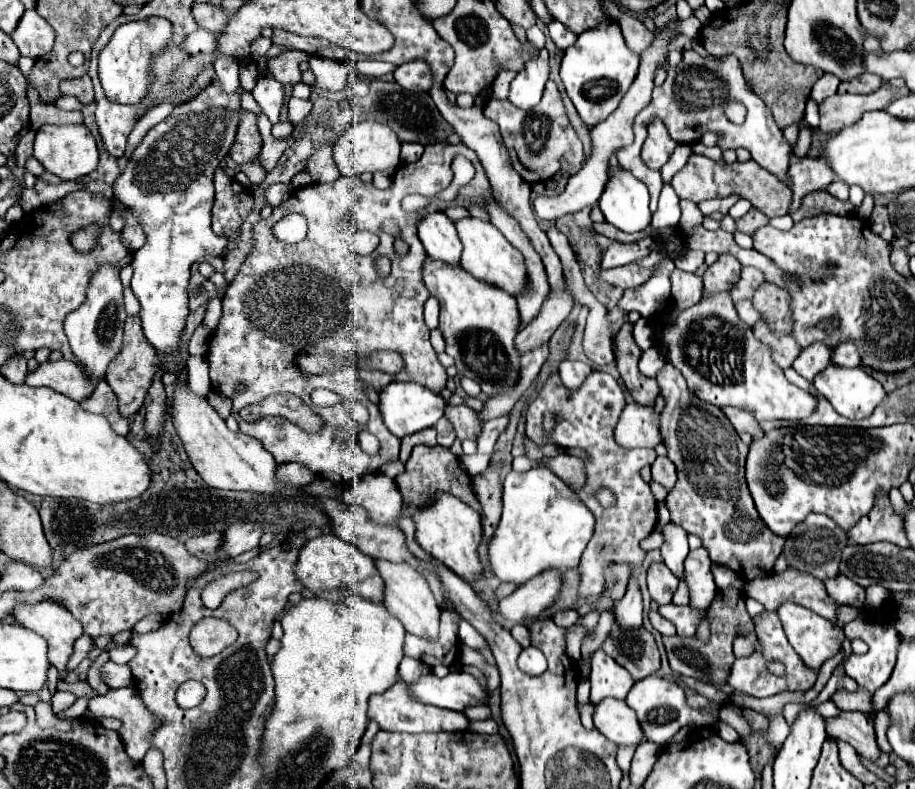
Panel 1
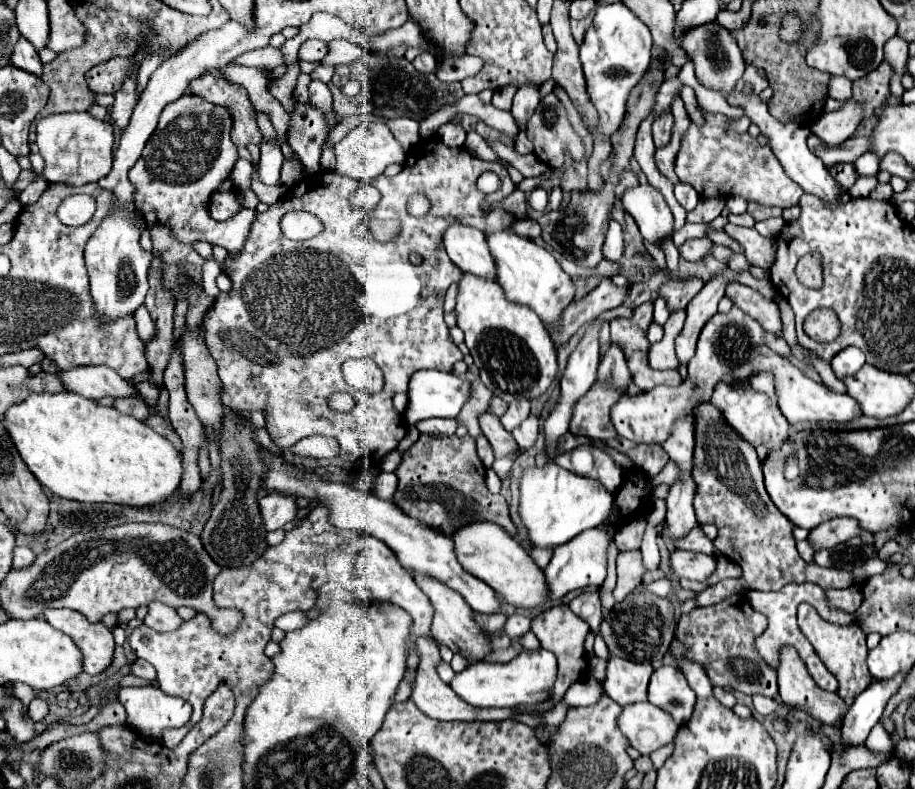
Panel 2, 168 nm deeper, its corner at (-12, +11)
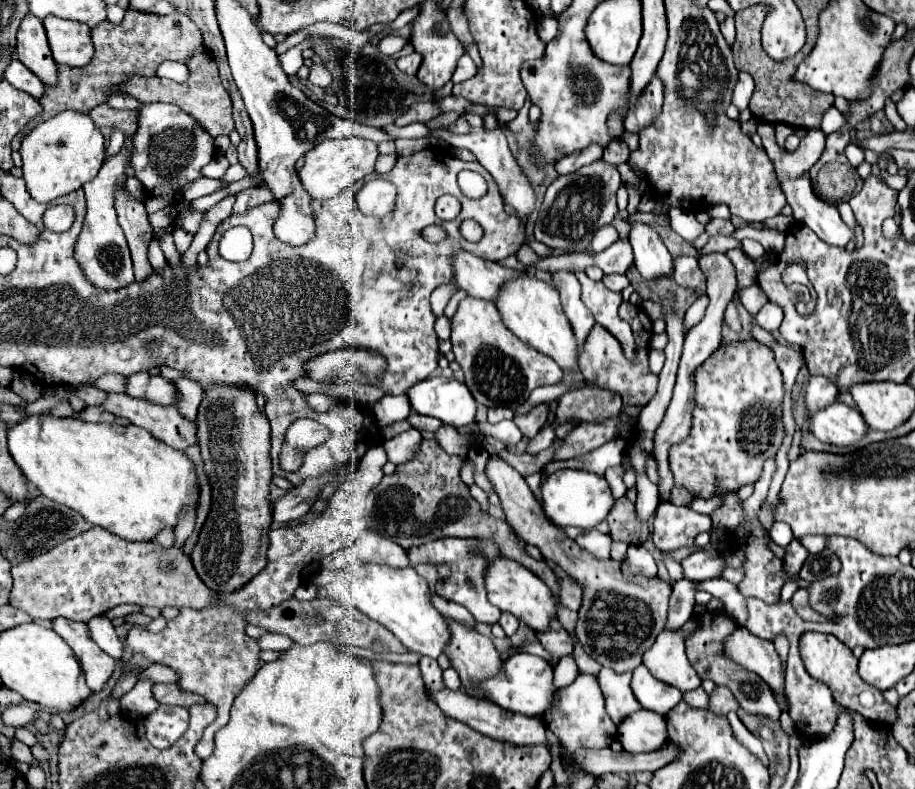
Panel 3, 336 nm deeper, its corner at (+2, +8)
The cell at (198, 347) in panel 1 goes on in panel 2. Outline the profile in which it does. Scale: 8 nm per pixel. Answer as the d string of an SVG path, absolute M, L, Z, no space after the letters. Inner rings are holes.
M210 256L210 258L204 260L204 266L202 266L202 280L204 280L206 292L208 292L212 298L216 298L216 296L220 294L220 290L216 288L216 282L214 282L220 272L222 272L222 266L220 266L220 262L218 262L214 256Z

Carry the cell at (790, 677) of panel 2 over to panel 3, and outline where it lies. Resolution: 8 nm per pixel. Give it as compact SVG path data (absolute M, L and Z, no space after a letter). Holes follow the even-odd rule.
M738 627L732 633L732 639L724 643L724 653L730 655L736 663L744 665L748 671L760 675L774 695L784 697L784 711L790 711L788 697L784 693L784 673L782 673L782 659L776 653L776 647L772 641L758 639L744 631L744 627Z

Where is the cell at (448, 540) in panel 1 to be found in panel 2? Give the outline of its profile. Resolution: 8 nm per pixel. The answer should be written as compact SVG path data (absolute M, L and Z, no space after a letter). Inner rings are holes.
M474 522L458 530L452 536L452 540L454 540L458 562L464 566L464 570L484 580L504 602L516 608L524 608L524 610L532 610L548 602L546 600L546 580L542 576L542 568L498 524Z

